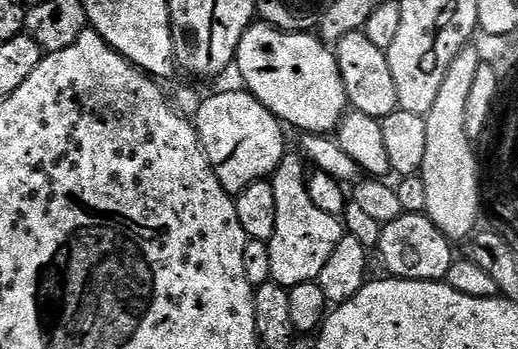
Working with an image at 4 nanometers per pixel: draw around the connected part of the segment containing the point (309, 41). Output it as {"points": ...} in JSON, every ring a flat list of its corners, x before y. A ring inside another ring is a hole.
{"points":[[253,23,242,35,242,43,238,43,234,69,235,72,240,72,240,77,244,80,243,88,247,92,253,93,285,126,293,125,300,129,301,134,335,134,345,113,349,112,346,87,342,83,335,52,311,32,287,33,273,25]]}

